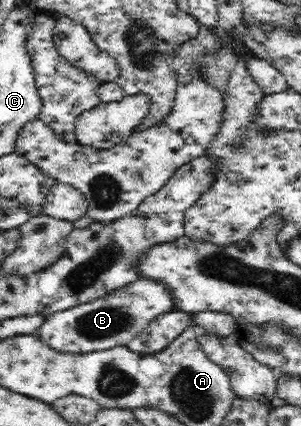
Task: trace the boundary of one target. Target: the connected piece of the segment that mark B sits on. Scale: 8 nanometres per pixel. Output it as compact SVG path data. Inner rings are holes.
M142 274L136 281L113 289L104 297L93 298L48 314L38 332L48 345L68 353L88 353L92 350L127 346L145 325L176 307L175 294L166 281Z

